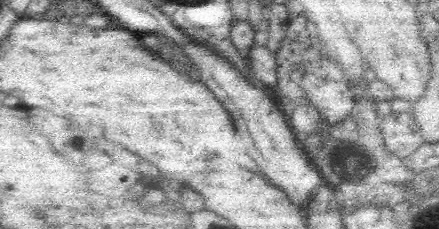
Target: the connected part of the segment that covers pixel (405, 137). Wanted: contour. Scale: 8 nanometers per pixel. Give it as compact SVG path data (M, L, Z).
M392 116L380 118L382 121L379 125L380 138L387 149L397 157L401 159L409 157L423 143L416 124L400 126L400 122L396 122Z

